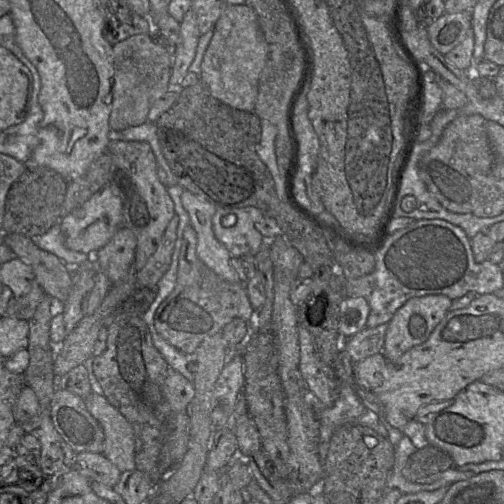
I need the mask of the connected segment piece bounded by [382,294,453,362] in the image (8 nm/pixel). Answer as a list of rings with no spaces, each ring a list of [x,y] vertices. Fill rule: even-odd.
[[[442,294],[426,295],[409,299],[396,311],[388,323],[382,350],[382,354],[386,360],[388,362],[394,362],[411,348],[426,342],[436,326],[450,311],[452,302],[453,300]]]

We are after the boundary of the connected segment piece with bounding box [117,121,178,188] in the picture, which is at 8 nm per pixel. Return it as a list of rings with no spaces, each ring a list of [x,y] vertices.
[[[146,121],[141,125],[122,130],[120,134],[117,134],[117,137],[120,137],[121,139],[126,141],[147,142],[151,146],[156,156],[158,166],[166,171],[167,177],[166,183],[164,185],[168,188],[169,186],[178,184],[178,178],[173,173],[172,168],[170,167],[167,159],[164,156],[158,137],[158,129],[155,123]]]

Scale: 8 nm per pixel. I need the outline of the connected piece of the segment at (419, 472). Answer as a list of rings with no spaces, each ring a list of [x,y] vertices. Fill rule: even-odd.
[[[428,445],[408,458],[402,469],[402,475],[411,483],[431,484],[453,466],[454,462],[447,453]]]

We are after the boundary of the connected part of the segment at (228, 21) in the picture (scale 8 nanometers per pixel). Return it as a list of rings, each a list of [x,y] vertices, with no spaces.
[[[225,3],[202,59],[200,81],[205,83],[211,94],[224,104],[239,110],[254,112],[258,81],[267,58],[268,46],[255,11],[246,4]]]

